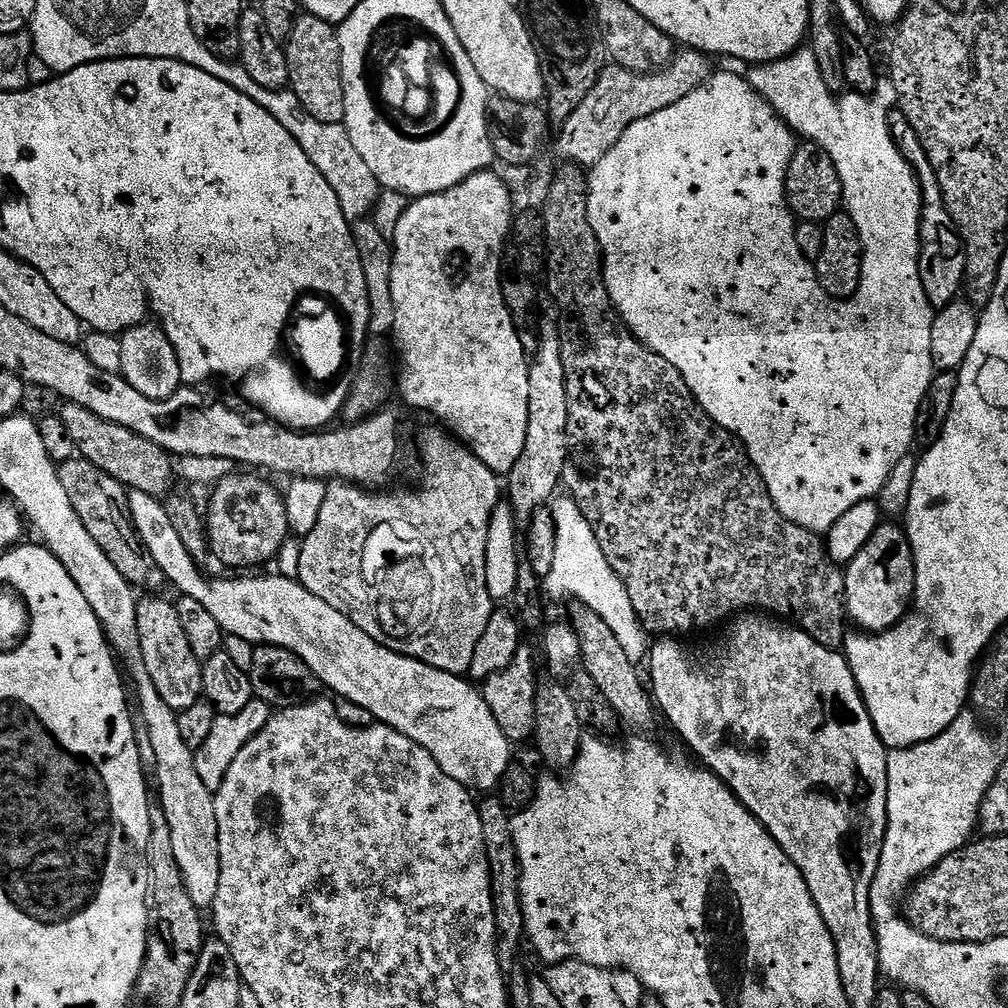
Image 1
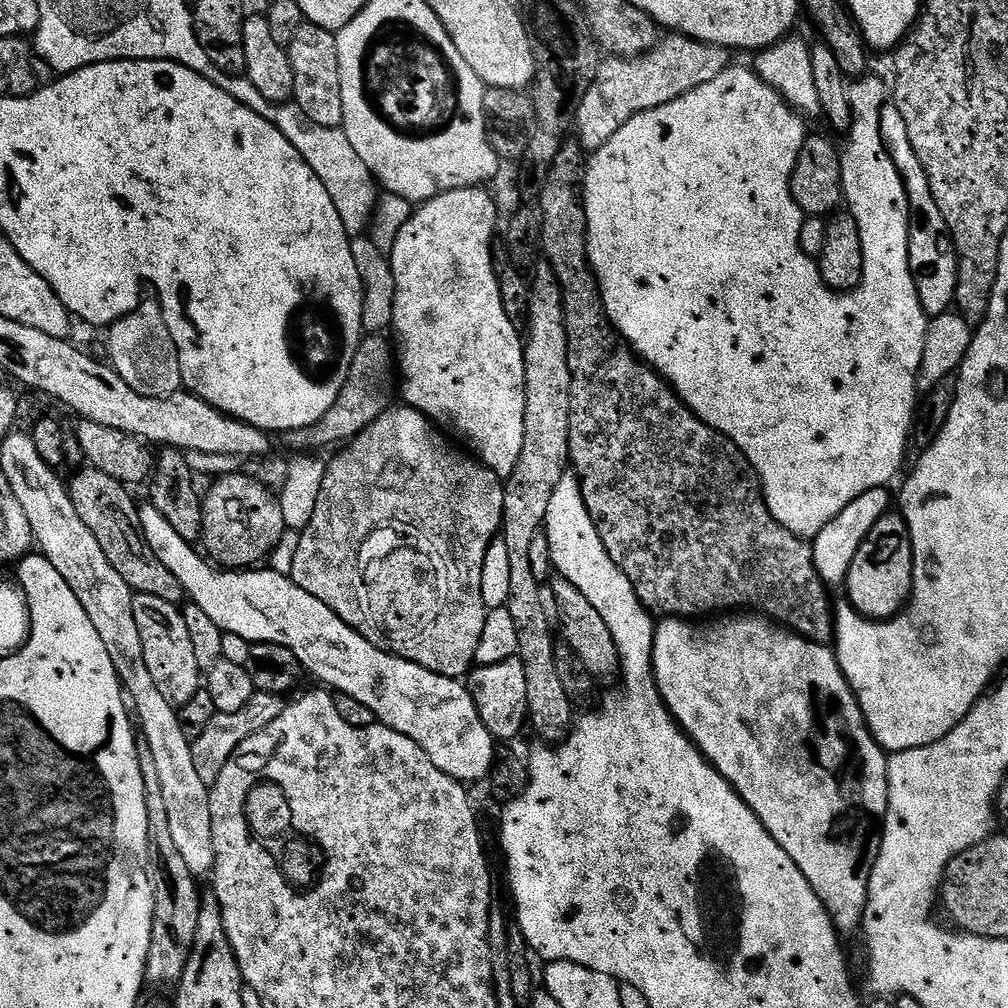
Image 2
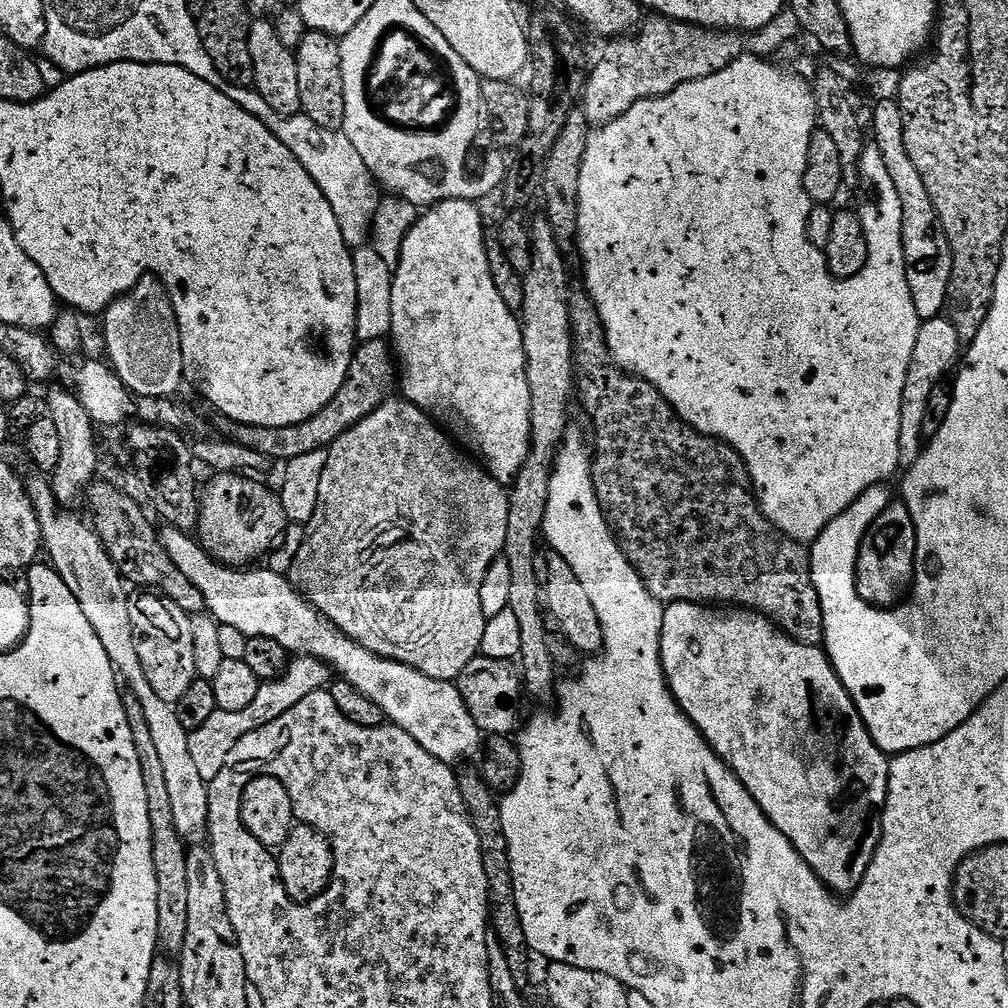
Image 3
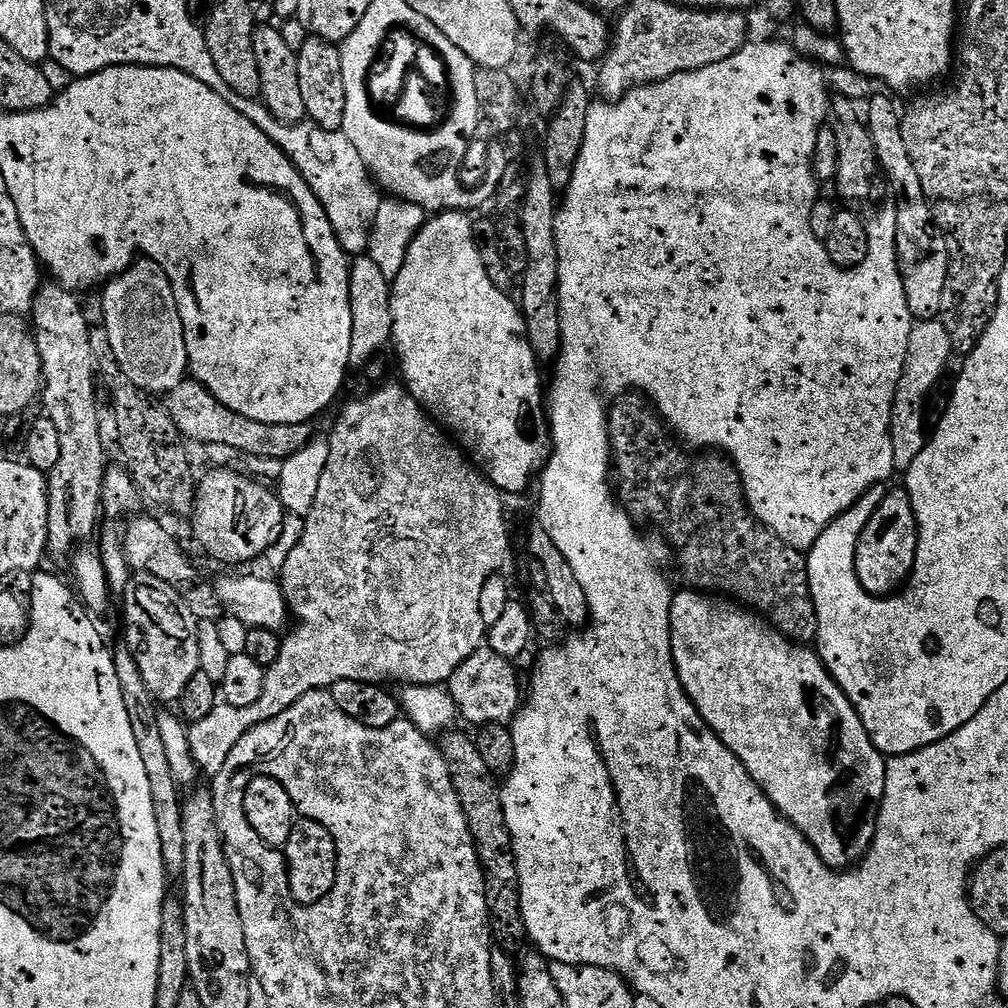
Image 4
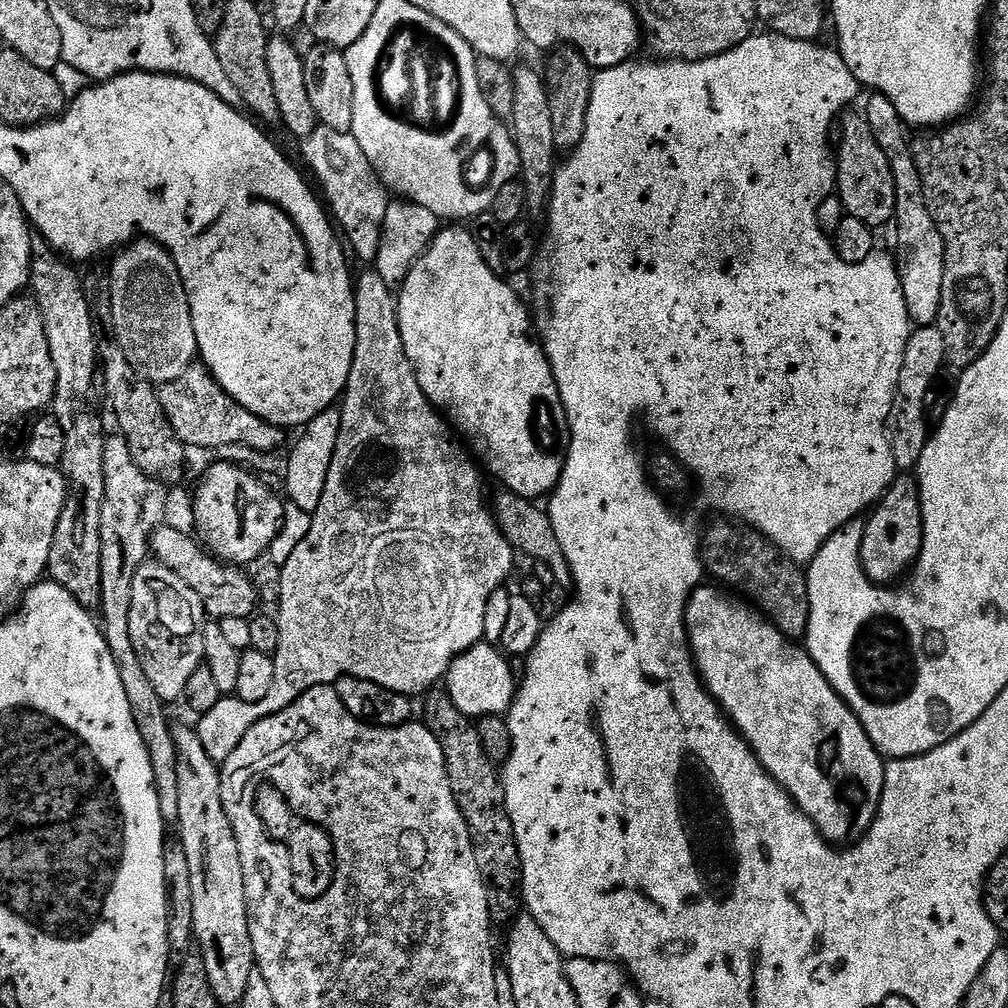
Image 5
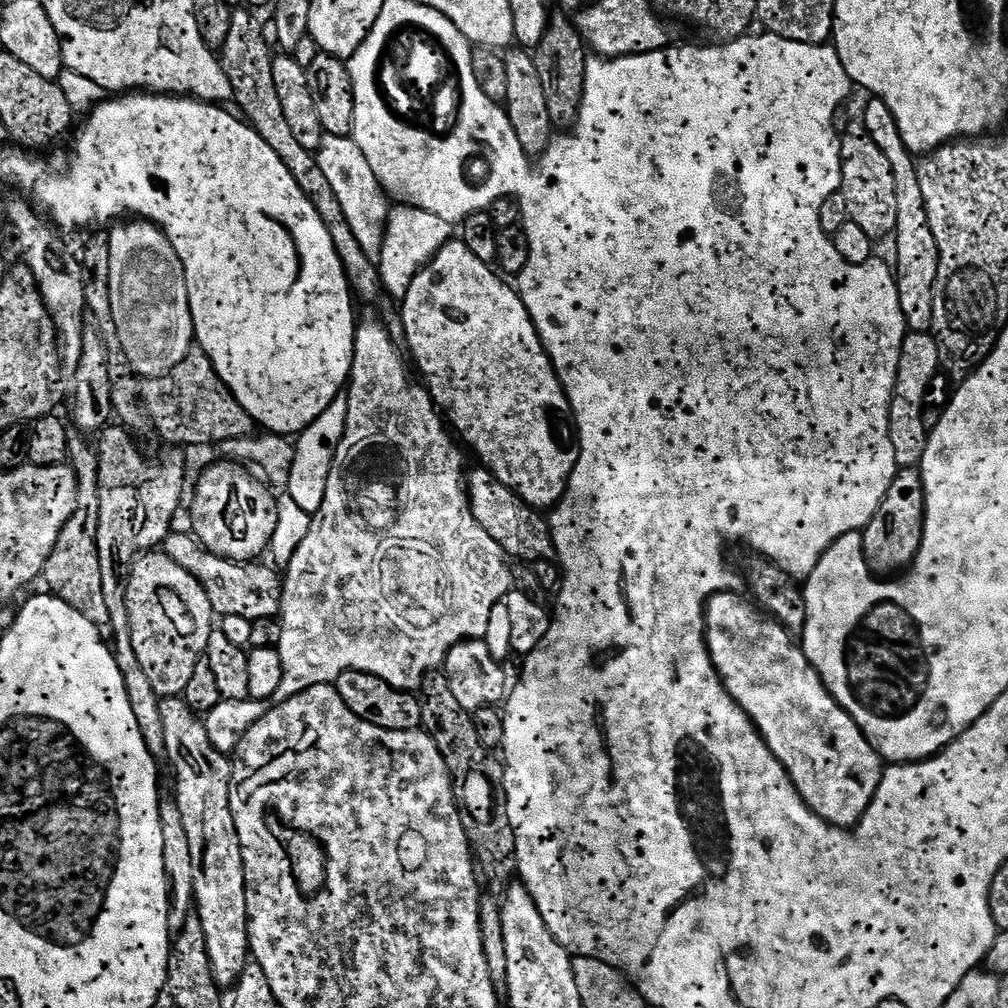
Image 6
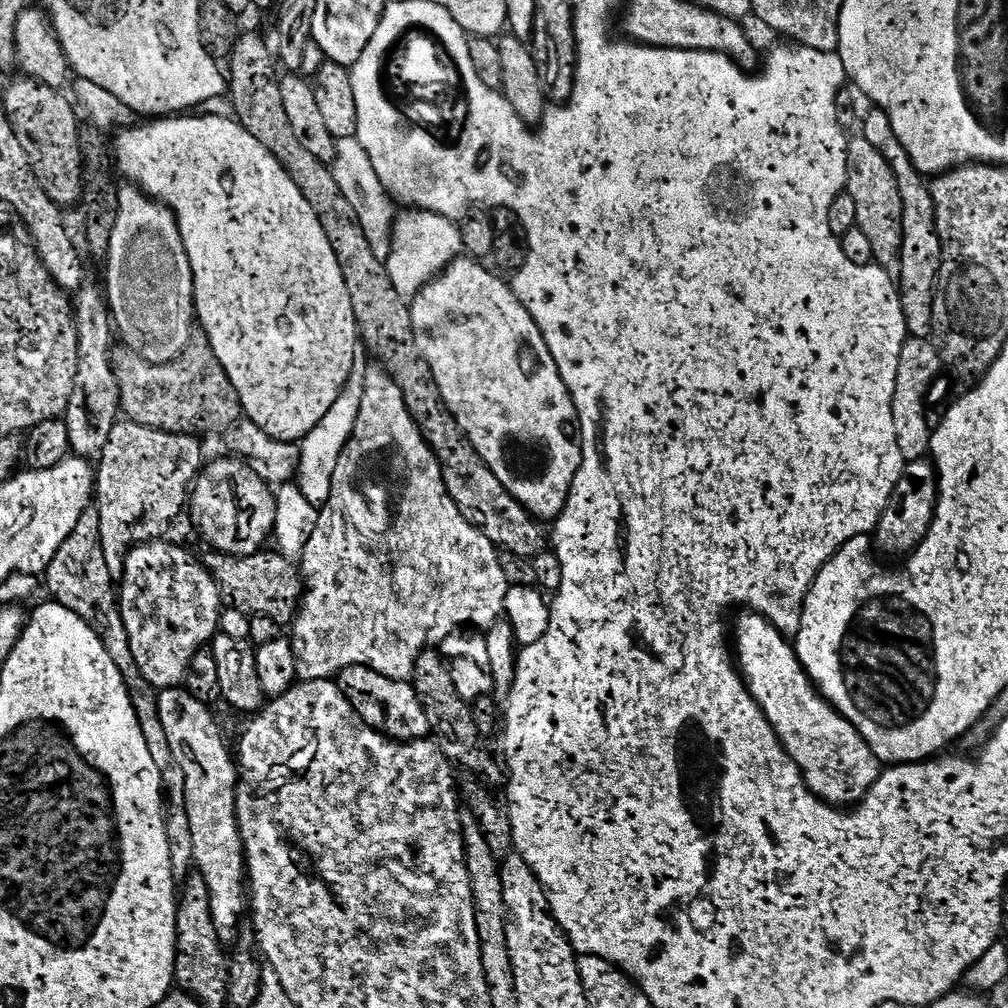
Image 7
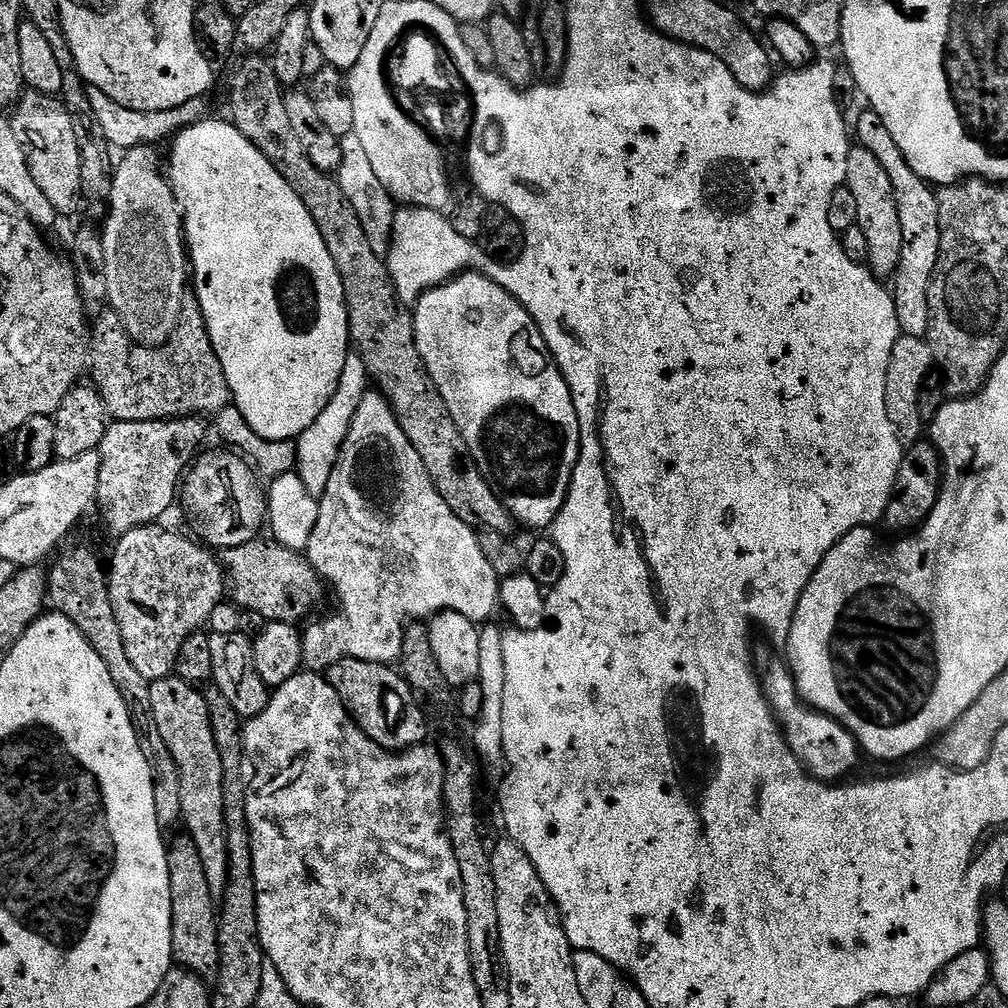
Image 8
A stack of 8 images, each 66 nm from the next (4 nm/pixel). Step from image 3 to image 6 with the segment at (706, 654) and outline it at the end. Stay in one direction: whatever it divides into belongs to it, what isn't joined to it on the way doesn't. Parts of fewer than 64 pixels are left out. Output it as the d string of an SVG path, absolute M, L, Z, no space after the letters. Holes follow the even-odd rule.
M736 590L708 597L704 609L704 631L716 673L724 681L724 689L732 695L734 702L738 702L740 709L752 719L752 725L762 734L774 758L782 762L808 809L827 824L851 830L866 814L884 777L885 765L854 718L850 718L847 710L828 693L822 678L806 658L803 647L792 641L795 640L793 633L779 620L761 611L751 599L748 600L743 600Z

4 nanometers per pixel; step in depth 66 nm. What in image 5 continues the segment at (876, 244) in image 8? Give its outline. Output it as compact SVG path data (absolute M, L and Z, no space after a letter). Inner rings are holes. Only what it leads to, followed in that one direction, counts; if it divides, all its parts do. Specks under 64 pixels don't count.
M851 112L840 120L842 137L835 157L836 188L845 213L871 230L878 230L883 224L891 225L896 214L894 174L888 156L870 130L867 115Z

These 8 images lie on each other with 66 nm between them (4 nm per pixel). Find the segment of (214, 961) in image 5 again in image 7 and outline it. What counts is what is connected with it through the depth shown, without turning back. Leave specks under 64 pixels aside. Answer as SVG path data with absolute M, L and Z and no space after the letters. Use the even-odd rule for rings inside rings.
M187 687L165 688L156 701L166 742L170 742L182 774L186 774L186 814L194 837L194 868L210 890L210 914L214 914L218 938L221 942L235 941L242 928L240 919L246 916L246 861L236 817L238 764L224 745L209 705Z

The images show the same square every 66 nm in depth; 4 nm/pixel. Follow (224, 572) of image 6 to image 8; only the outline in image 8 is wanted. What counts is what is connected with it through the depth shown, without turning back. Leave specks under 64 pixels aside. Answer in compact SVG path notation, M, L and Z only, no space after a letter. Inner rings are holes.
M257 538L237 548L223 549L222 567L227 579L230 581L230 596L233 596L237 601L232 600L245 613L257 612L273 624L295 625L297 622L300 622L296 620L305 619L304 621L307 621L313 615L311 612L319 606L320 599L324 596L324 588L326 592L325 581L316 572L312 563L308 560L307 555L301 554L297 549L282 546L276 543L275 539L264 539Z

